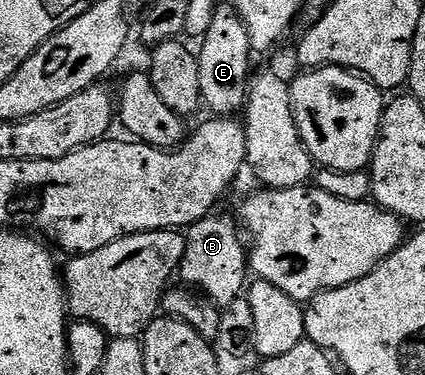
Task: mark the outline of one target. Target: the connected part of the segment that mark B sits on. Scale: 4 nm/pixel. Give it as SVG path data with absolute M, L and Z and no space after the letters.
M209 215L186 229L184 256L179 267L179 276L186 281L184 282L186 285L200 290L214 305L223 308L244 293L249 278L249 269L248 249L244 239L239 238L236 221L219 215Z

